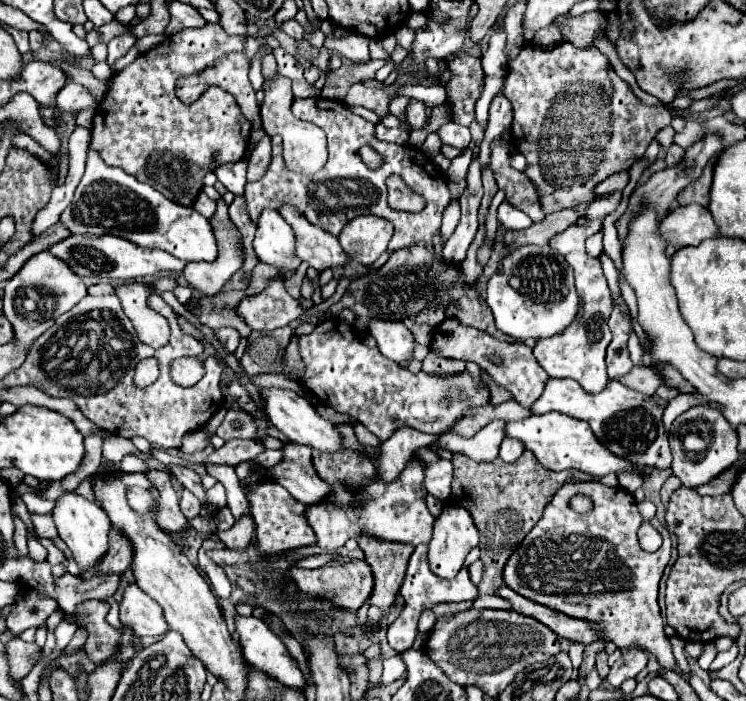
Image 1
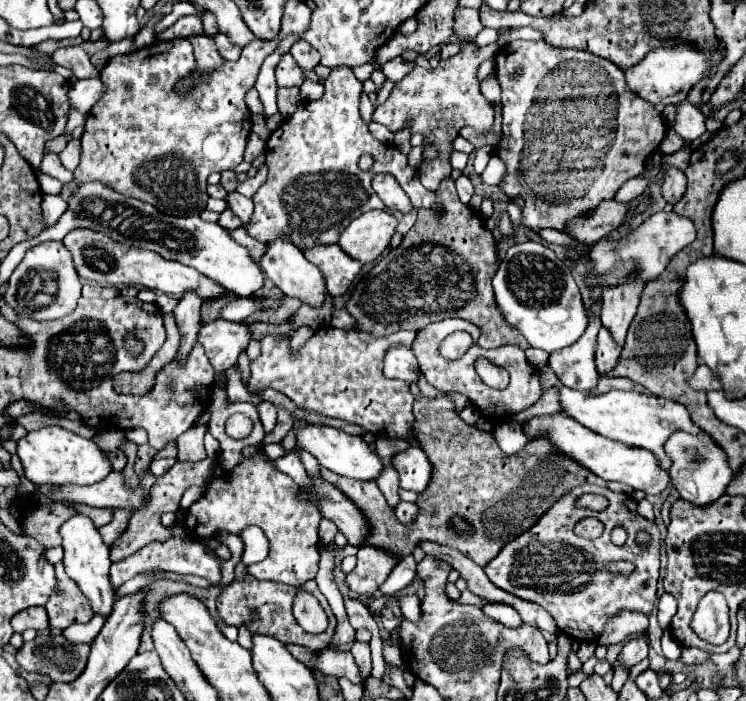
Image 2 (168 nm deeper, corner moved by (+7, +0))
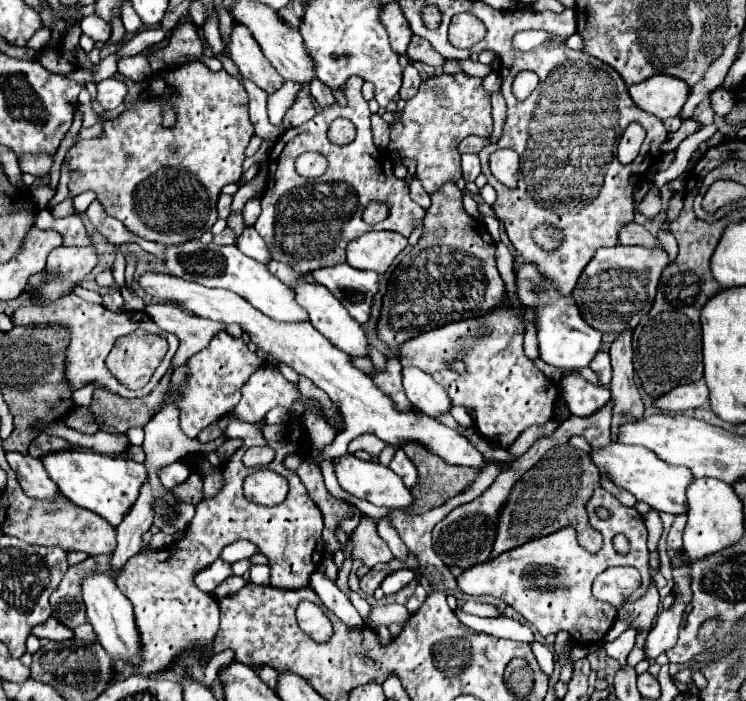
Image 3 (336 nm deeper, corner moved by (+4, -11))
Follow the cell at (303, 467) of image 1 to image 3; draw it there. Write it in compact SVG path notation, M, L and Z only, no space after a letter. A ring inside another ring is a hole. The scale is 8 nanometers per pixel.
M364 517L360 521L360 525L356 527L356 531L350 537L350 543L354 545L352 557L360 559L368 567L374 567L376 563L388 563L394 559L386 541L380 539L374 521L368 517Z

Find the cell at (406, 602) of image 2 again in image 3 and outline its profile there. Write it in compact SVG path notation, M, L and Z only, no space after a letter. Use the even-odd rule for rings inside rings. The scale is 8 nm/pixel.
M372 605L366 621L374 627L380 627L380 625L392 625L392 623L398 623L398 621L406 621L410 617L410 613L406 611L404 605Z

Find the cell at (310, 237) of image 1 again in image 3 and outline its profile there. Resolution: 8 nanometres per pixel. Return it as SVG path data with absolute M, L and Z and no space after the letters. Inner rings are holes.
M340 263L338 267L326 267L312 273L314 279L324 285L358 321L366 323L370 319L370 309L374 295L378 291L378 273L374 271L358 271L348 263Z

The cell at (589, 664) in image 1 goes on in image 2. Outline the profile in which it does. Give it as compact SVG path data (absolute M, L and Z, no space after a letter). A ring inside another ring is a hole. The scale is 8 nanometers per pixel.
M619 612L619 616L615 616L615 620L611 620L611 624L603 632L603 636L599 636L597 644L611 646L611 644L623 642L627 636L643 634L643 632L647 632L647 628L649 628L649 620L645 622L645 618L639 612Z

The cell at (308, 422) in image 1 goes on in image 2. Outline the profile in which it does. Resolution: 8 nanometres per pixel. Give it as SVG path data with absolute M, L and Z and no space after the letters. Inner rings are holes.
M323 424L293 426L293 430L295 430L299 448L311 452L323 468L329 468L341 476L351 476L355 480L375 480L383 470L383 460L359 436L351 436L339 428L323 426Z

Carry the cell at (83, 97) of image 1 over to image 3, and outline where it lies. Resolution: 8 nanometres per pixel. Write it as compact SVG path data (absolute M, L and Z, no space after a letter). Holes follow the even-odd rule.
M104 79L98 83L98 103L104 109L116 109L126 99L126 83L120 79Z

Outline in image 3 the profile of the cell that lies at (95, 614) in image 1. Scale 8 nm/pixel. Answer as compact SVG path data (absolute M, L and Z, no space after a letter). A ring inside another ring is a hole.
M98 555L98 557L88 557L86 561L72 565L68 573L64 575L62 583L50 597L52 605L52 615L58 619L62 625L74 629L82 623L86 623L86 607L82 601L82 581L91 573L110 571L113 578L120 576L120 571L115 571L110 567L110 555Z

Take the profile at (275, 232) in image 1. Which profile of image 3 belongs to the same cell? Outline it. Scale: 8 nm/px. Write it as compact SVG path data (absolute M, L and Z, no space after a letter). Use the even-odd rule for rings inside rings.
M298 283L294 287L296 295L298 295L298 303L308 311L310 315L310 323L332 343L336 345L340 351L348 353L350 357L368 357L368 337L362 329L362 325L350 317L350 313L346 309L342 309L342 303L338 303L338 299L334 299L334 295L330 295L330 291L326 291L326 287L322 285L310 285L310 283Z

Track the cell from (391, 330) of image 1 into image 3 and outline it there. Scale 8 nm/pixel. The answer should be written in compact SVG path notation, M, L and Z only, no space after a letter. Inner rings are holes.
M404 367L404 389L410 403L428 417L444 415L452 409L452 399L446 395L444 387L438 385L428 373L418 367Z

